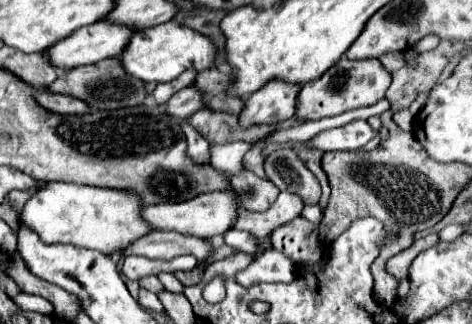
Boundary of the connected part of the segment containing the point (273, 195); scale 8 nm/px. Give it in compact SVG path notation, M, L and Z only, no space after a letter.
M249 170L231 178L231 188L237 193L240 205L250 211L263 212L276 200L280 190L269 180Z

